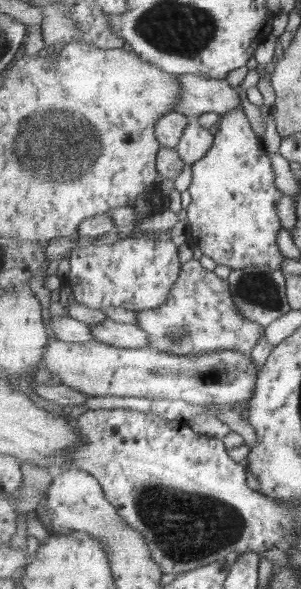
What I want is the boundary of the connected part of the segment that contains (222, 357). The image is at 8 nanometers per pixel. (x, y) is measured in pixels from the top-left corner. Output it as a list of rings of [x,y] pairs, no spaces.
[[[57,337],[48,344],[40,363],[50,373],[56,374],[62,384],[91,397],[166,398],[204,407],[249,403],[256,394],[259,372],[249,354],[238,350],[217,350],[185,356],[159,352],[149,346],[117,348],[95,339],[86,343],[68,344]]]

